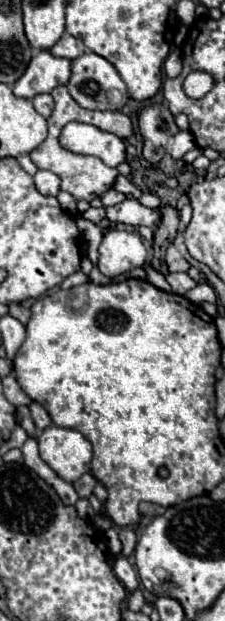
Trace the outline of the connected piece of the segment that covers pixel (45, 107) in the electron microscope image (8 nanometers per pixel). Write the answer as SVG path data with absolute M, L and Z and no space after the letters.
M37 94L31 102L33 102L35 110L37 110L41 116L45 116L45 118L53 112L53 98L51 98L51 94Z

